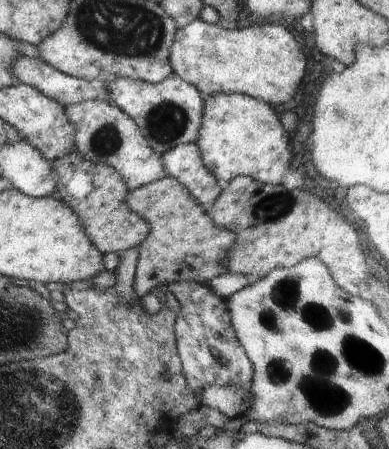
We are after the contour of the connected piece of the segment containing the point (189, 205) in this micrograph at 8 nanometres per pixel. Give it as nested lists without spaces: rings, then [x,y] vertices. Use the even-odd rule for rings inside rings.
[[[168,176],[160,181],[154,181],[150,185],[128,190],[126,203],[128,209],[138,213],[140,217],[144,217],[144,221],[148,221],[148,225],[150,225],[148,237],[138,247],[140,253],[135,269],[134,291],[140,298],[146,295],[150,289],[158,287],[160,283],[196,281],[206,284],[218,275],[229,273],[226,269],[226,259],[228,259],[228,251],[232,249],[232,245],[236,245],[236,233],[216,227],[216,223],[212,223],[206,210],[190,195],[190,191],[180,181]]]

